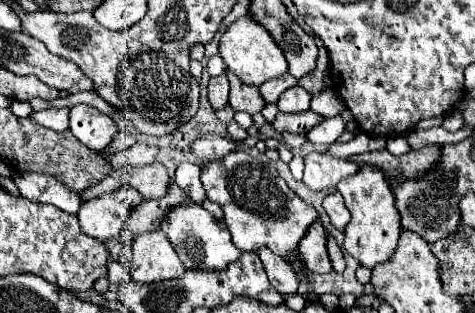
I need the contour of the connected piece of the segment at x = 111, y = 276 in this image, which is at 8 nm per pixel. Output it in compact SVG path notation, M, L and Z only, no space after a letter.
M110 262L108 264L108 280L110 280L110 284L126 282L126 280L130 280L130 272L120 262Z

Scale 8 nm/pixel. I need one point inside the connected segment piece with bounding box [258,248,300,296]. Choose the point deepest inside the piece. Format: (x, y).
(281, 275)

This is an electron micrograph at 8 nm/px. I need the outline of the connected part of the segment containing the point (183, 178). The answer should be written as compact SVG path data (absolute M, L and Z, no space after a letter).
M184 162L184 164L178 164L176 178L174 178L178 188L184 190L194 204L202 204L206 200L206 192L200 182L200 172L202 172L202 168L198 164Z

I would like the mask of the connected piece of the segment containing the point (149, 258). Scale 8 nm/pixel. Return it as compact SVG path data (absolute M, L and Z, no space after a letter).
M162 230L134 236L132 278L136 282L158 282L184 274L184 266Z

